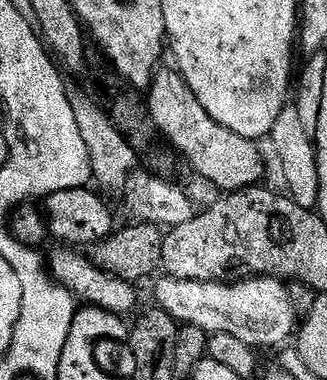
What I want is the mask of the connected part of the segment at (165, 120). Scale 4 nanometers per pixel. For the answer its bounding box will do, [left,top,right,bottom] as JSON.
[146,68,264,192]

